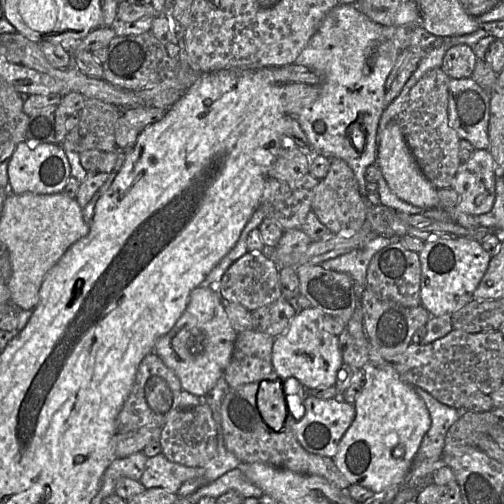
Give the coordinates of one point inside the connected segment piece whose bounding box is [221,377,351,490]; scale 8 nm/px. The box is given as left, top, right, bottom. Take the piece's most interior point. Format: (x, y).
(246, 435)

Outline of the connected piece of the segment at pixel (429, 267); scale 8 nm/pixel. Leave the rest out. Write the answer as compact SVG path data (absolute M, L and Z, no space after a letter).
M438 238L425 242L419 254L421 265L421 304L429 311L431 316L450 315L461 309L474 299L474 291L483 278L491 256L482 247L481 241L473 238Z

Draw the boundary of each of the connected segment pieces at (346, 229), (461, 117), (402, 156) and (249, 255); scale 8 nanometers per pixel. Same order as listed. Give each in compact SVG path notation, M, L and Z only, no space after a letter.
M339 158L330 159L328 174L320 180L314 190L312 211L331 233L342 237L351 237L363 227L367 220L366 203L352 169L344 160Z
M471 78L452 79L448 84L448 116L451 127L461 139L468 140L477 150L489 149L491 93Z
M397 122L389 124L382 132L379 129L376 164L391 190L401 200L423 209L440 208L439 189L423 175Z
M266 250L248 251L227 269L219 283L219 294L223 301L240 304L249 311L269 305L283 296L279 269Z

